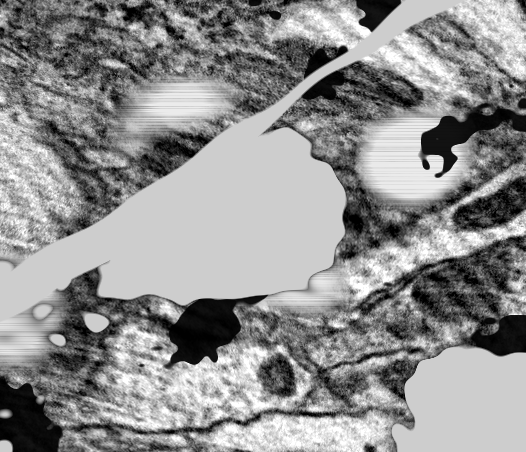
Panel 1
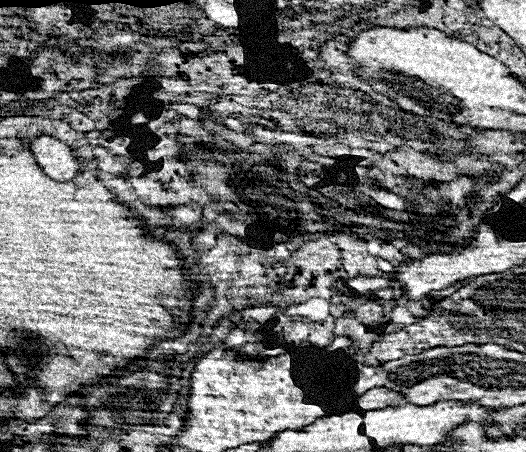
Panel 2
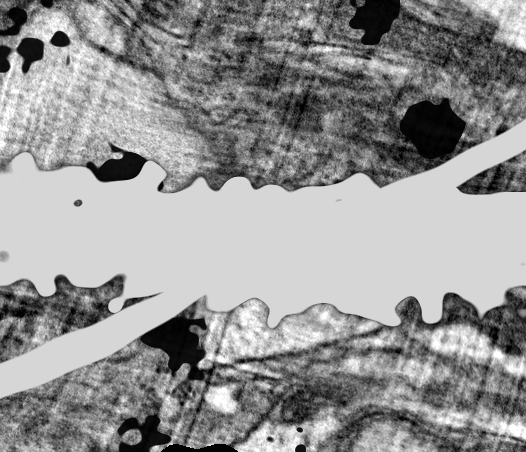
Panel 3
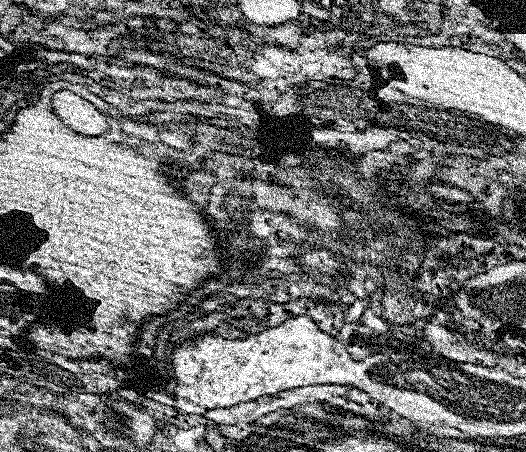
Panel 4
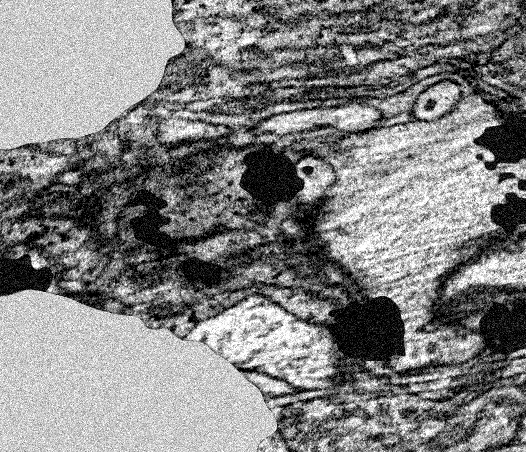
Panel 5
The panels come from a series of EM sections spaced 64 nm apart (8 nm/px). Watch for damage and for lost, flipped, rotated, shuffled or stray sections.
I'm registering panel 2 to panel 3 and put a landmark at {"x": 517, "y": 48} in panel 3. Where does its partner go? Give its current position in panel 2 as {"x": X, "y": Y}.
{"x": 483, "y": 125}

